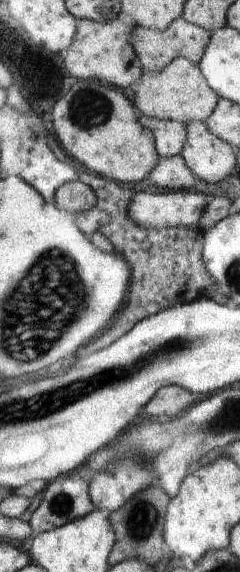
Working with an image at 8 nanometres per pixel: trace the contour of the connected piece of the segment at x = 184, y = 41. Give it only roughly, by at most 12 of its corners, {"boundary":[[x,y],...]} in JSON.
{"boundary":[[177,18],[165,31],[134,26],[143,72],[177,56],[199,65],[211,32]]}

